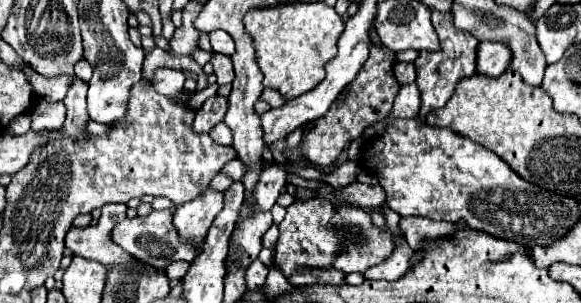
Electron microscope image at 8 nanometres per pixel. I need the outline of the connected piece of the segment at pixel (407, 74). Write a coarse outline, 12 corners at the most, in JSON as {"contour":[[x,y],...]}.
{"contour":[[397,63],[395,79],[401,85],[415,81],[413,63]]}

